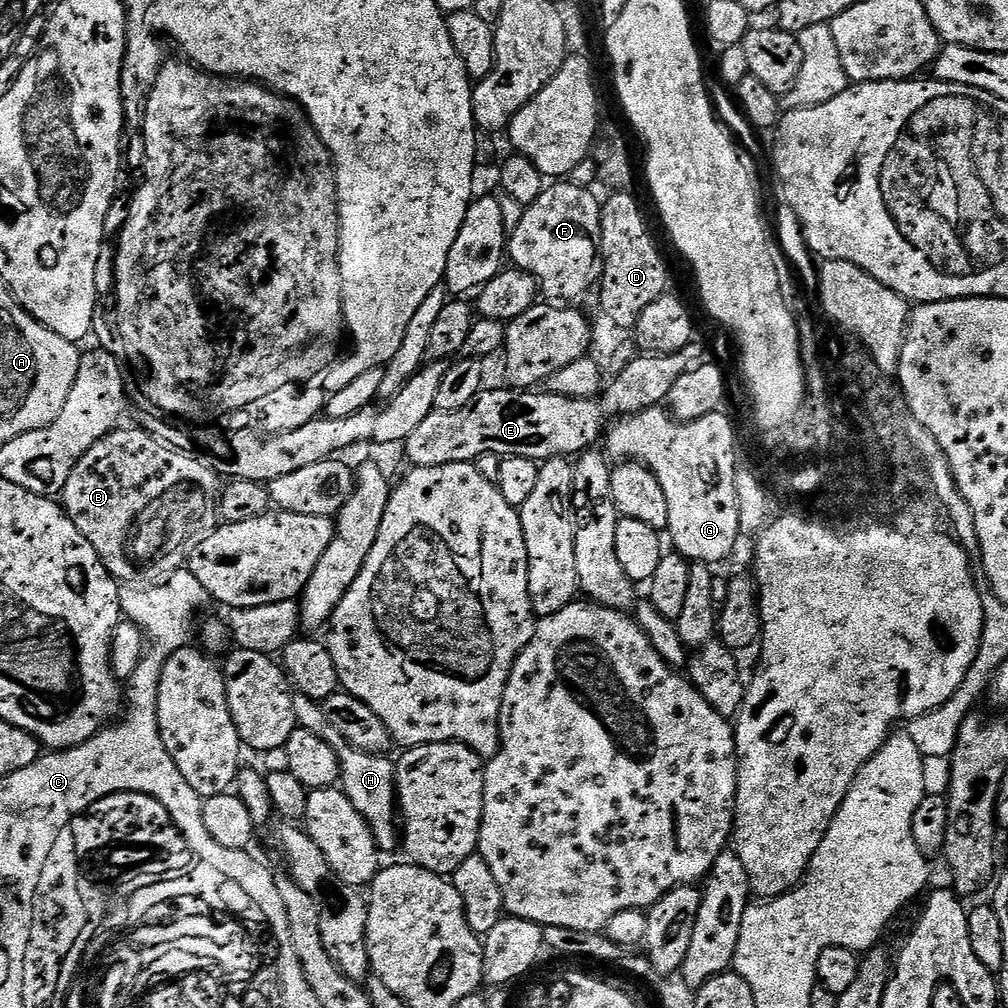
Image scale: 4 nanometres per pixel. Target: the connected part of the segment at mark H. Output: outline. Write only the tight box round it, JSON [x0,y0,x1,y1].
[294,695,398,849]

